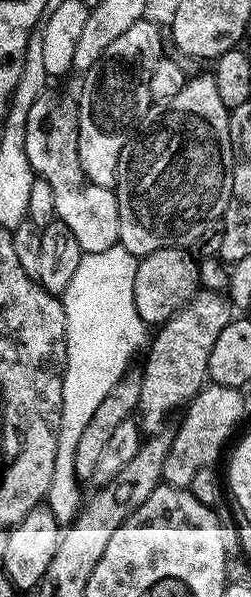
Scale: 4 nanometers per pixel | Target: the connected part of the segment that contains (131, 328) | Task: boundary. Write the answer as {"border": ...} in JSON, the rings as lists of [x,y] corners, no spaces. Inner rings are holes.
{"border":[[[114,246],[101,253],[84,253],[77,274],[62,293],[67,322],[67,371],[63,375],[63,408],[57,437],[57,461],[53,461],[53,481],[49,481],[45,506],[61,525],[79,515],[81,480],[73,469],[77,441],[93,418],[97,405],[105,401],[109,389],[127,374],[135,354],[149,343],[149,327],[137,313],[133,301],[133,281],[139,259],[124,247]],[[148,331],[148,335],[147,335]]]}

